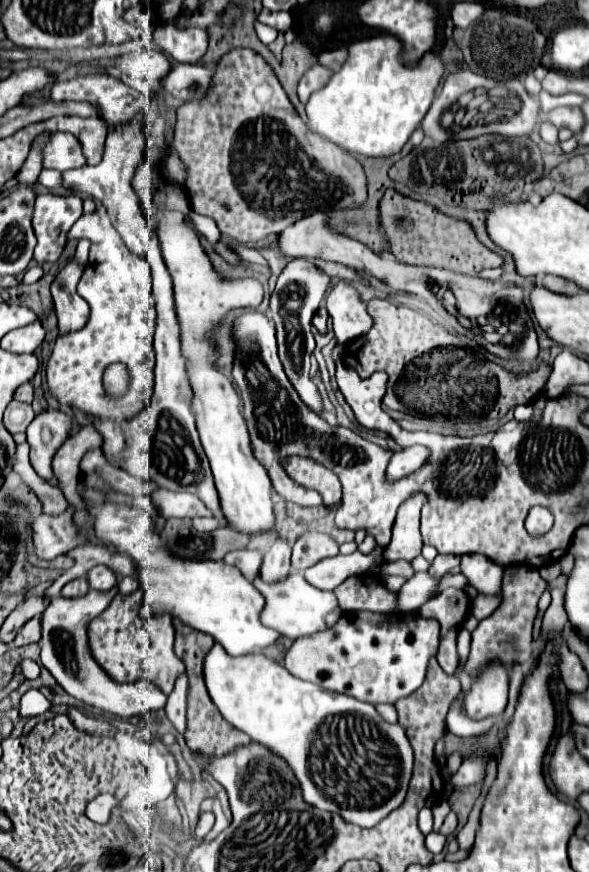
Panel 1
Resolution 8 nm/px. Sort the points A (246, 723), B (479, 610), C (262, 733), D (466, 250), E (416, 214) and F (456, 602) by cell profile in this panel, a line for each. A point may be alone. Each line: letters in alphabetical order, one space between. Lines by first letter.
A C
B
D E
F

